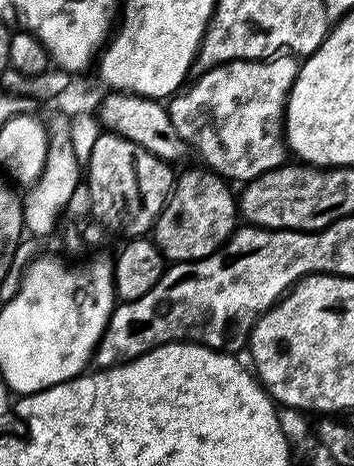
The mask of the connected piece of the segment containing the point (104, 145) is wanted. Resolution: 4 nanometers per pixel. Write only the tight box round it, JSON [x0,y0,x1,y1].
[85,132,177,239]

